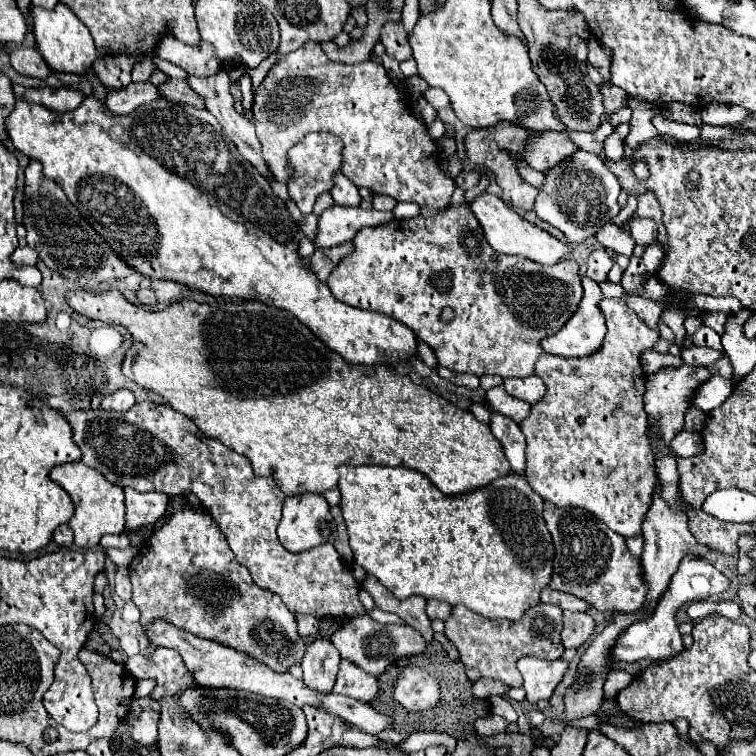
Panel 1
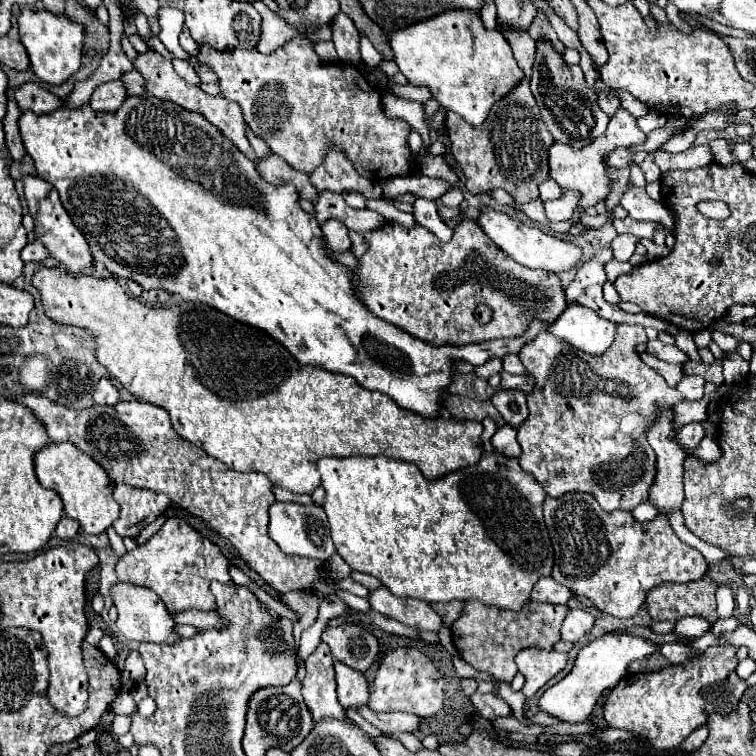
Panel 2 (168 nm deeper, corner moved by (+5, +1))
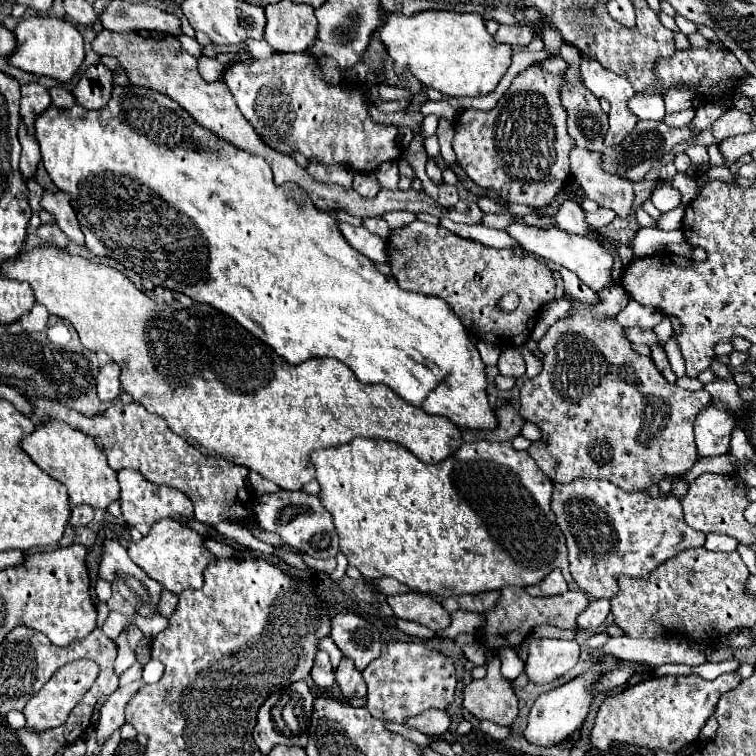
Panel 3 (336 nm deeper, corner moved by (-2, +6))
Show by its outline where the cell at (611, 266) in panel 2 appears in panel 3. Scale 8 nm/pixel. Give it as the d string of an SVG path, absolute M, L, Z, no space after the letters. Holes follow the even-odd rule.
M511 223L507 227L507 233L527 251L527 253L535 253L543 259L549 259L557 265L567 267L569 271L577 273L579 279L587 285L591 285L595 291L601 291L605 285L609 285L609 269L613 265L613 259L609 253L603 251L603 247L587 237L579 237L573 233L565 233L557 227L553 229L537 229L537 227L529 227L529 225L521 225L521 223Z

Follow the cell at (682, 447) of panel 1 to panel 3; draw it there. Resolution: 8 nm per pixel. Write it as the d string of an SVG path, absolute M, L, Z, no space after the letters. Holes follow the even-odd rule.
M715 407L703 409L699 417L695 419L695 443L697 443L697 455L723 455L729 451L729 439L731 439L733 421L725 411L719 411Z

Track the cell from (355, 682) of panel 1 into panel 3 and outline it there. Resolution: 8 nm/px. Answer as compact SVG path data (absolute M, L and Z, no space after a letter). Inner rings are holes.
M343 657L337 671L335 671L335 675L337 675L337 685L339 685L341 693L343 693L343 697L359 699L359 697L367 695L363 675L355 669L355 665L351 665L351 659Z

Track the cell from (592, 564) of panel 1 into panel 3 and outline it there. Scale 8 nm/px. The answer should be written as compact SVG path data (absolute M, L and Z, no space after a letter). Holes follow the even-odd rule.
M575 479L571 485L555 483L551 495L551 509L557 517L557 525L567 539L571 575L575 583L591 597L611 599L615 597L615 593L619 593L619 575L631 579L647 579L659 565L663 565L663 561L683 553L685 549L697 549L705 545L705 533L691 529L683 521L683 509L677 499L653 499L649 497L649 493L625 493L609 481Z

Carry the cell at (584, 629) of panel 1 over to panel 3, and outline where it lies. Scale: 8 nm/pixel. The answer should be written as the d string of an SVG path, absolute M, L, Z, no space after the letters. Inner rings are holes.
M593 599L589 605L587 605L587 609L583 609L581 613L579 613L579 617L577 617L577 627L579 629L585 629L585 631L595 631L595 629L599 629L603 623L605 623L605 619L607 619L607 615L609 615L609 609L611 609L611 603L607 601L607 599Z

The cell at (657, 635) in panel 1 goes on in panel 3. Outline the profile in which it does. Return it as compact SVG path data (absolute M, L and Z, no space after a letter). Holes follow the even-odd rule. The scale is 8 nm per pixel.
M601 655L585 673L577 675L575 679L571 679L569 683L543 693L537 697L535 705L531 707L529 713L529 723L523 731L525 739L535 743L535 745L555 745L559 741L563 741L565 737L569 737L569 733L573 733L575 729L579 729L585 721L585 717L589 715L589 707L597 695L597 685L599 679L607 673L607 671L617 671L621 669L621 659L613 657L613 655Z

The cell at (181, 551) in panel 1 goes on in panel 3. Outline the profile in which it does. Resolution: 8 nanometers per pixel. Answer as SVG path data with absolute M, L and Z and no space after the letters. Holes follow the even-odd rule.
M165 517L157 521L151 531L137 543L129 543L129 557L139 565L151 579L159 581L167 591L179 595L187 587L203 587L203 571L217 559L205 547L205 537L179 521Z

